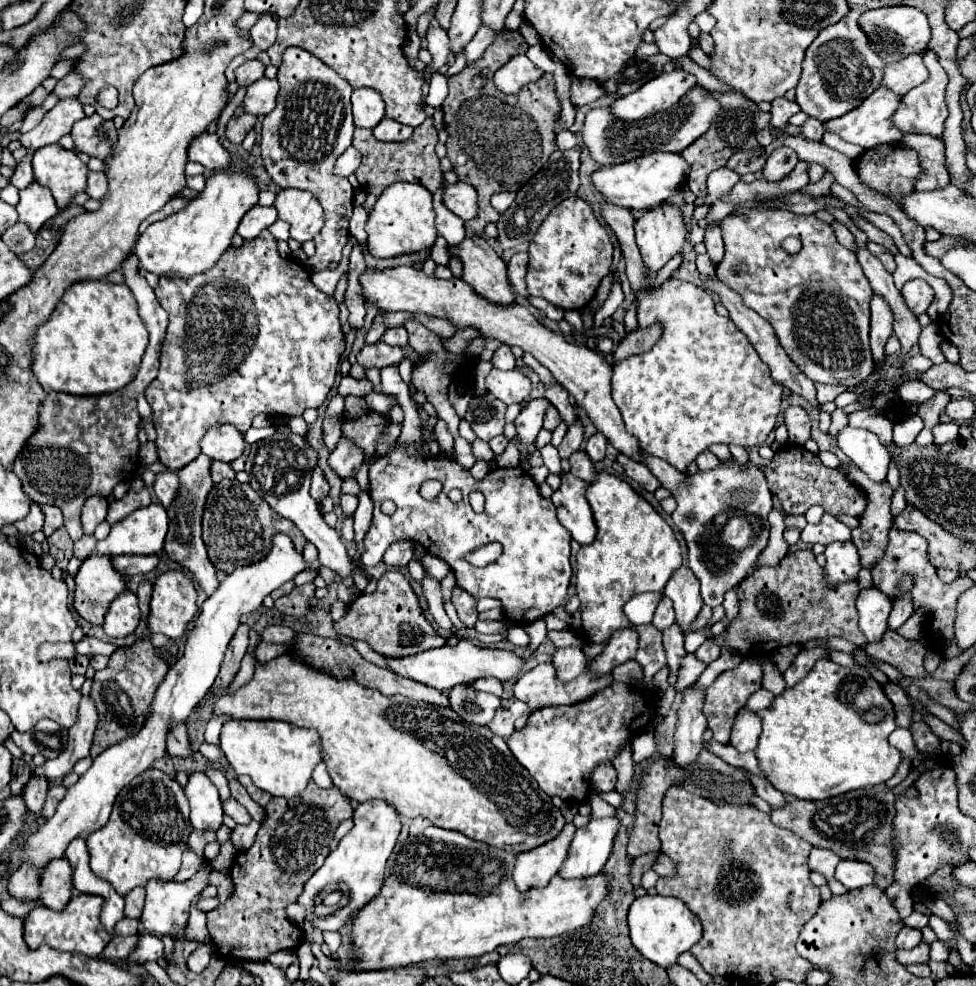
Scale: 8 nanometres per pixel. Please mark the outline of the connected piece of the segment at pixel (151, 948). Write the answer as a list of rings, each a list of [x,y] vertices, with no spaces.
[[[152,933],[140,935],[138,949],[130,955],[130,963],[144,963],[144,961],[158,961],[158,957],[164,957],[164,943],[160,937],[154,937]]]

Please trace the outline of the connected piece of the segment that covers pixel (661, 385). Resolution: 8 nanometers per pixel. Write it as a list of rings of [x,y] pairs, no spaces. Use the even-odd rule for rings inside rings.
[[[602,201],[600,213],[620,243],[626,261],[626,275],[638,297],[638,325],[650,327],[650,323],[662,323],[664,329],[660,341],[648,353],[640,353],[614,363],[612,399],[620,409],[624,429],[640,441],[640,447],[646,453],[668,461],[678,471],[684,471],[688,463],[692,463],[712,443],[764,445],[768,433],[776,427],[782,399],[782,387],[772,381],[768,365],[758,357],[746,335],[736,329],[732,319],[720,317],[714,311],[714,301],[702,287],[678,279],[668,279],[656,291],[648,291],[652,279],[642,265],[640,251],[634,241],[636,217],[630,209],[610,205],[608,201]]]

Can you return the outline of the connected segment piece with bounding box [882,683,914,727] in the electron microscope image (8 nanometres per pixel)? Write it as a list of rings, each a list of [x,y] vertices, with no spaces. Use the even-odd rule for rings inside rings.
[[[884,683],[882,689],[884,689],[886,697],[890,697],[890,701],[892,701],[892,705],[894,705],[896,725],[898,725],[898,727],[910,727],[914,711],[912,711],[912,705],[910,705],[904,689],[900,689],[900,687],[894,685],[894,683]]]

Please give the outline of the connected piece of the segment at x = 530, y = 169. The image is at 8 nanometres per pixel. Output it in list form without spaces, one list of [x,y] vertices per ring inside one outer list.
[[[502,31],[496,35],[494,43],[484,51],[484,55],[462,69],[458,75],[448,79],[448,97],[442,103],[444,111],[444,127],[448,131],[448,141],[446,141],[446,157],[454,165],[454,173],[458,175],[460,181],[470,183],[478,191],[478,215],[476,219],[466,223],[466,235],[468,237],[478,237],[482,235],[484,227],[489,223],[497,223],[500,218],[498,213],[490,203],[490,197],[500,191],[518,191],[524,183],[528,183],[534,173],[546,165],[548,157],[558,149],[556,147],[556,135],[554,135],[554,119],[558,117],[558,97],[554,89],[554,77],[550,73],[544,73],[538,81],[524,85],[516,95],[506,95],[496,89],[492,77],[494,73],[506,65],[514,55],[526,53],[528,45],[522,39],[518,31]]]

